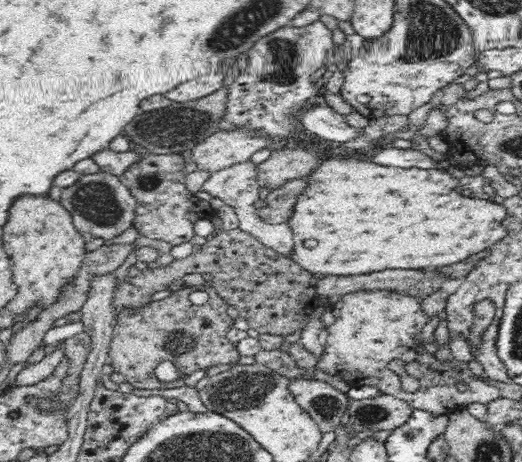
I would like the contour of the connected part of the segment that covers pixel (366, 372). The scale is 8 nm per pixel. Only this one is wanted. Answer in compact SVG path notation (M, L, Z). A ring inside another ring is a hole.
M381 290L381 292L365 292L365 294L347 294L339 299L339 304L335 304L332 310L335 316L335 322L328 329L327 348L325 348L325 356L323 360L316 366L329 375L335 375L339 379L343 379L349 388L344 390L348 393L351 386L371 385L376 387L379 392L391 394L401 400L407 400L413 403L415 409L433 411L433 413L441 413L449 415L457 411L467 409L467 406L481 402L487 404L501 398L499 388L495 384L489 384L489 381L483 381L481 377L473 374L471 370L471 359L459 359L455 355L451 356L451 361L441 362L432 348L428 344L423 344L421 334L425 332L427 324L431 322L431 315L423 309L424 295L405 294L405 292L397 292L397 290ZM389 364L401 364L401 368L405 368L408 375L414 376L420 380L420 389L415 392L406 392L401 389L404 381L400 380L400 376L387 366ZM466 380L469 382L469 391L460 393L454 388L456 381Z

